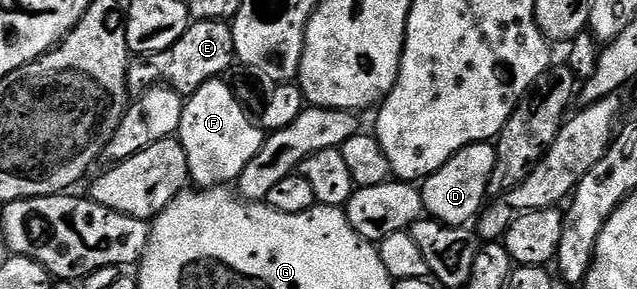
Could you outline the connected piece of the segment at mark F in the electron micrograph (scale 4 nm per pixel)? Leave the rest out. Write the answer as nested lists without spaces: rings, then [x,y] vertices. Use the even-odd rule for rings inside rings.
[[[220,78],[205,82],[201,90],[186,97],[181,114],[177,139],[185,150],[190,183],[199,190],[221,188],[238,181],[245,166],[257,158],[265,139],[264,129],[247,117],[242,102],[225,81]]]

